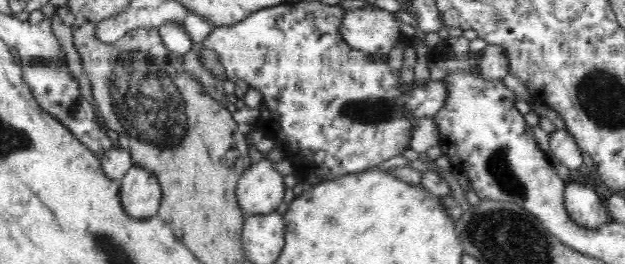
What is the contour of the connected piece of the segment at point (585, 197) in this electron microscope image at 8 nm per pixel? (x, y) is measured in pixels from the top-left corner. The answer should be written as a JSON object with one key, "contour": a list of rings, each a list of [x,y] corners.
{"contour":[[[568,181],[564,192],[569,217],[586,230],[599,229],[607,222],[606,205],[593,185]]]}

